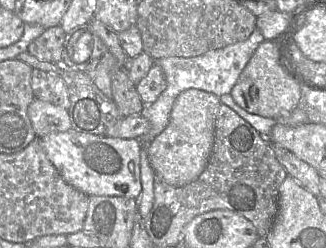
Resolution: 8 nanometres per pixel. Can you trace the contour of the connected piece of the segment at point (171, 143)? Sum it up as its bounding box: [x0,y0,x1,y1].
[146,88,220,187]

